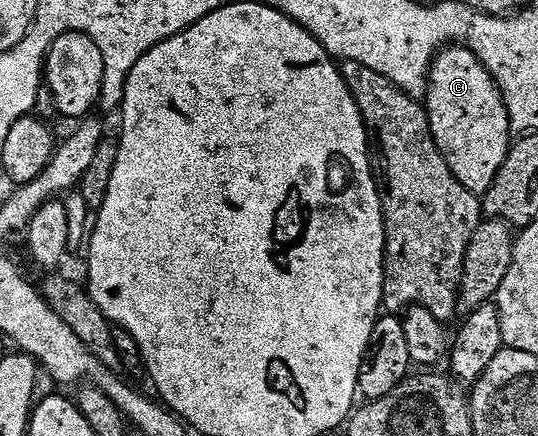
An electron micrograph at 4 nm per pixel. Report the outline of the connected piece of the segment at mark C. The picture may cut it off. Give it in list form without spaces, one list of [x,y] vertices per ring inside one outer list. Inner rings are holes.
[[[447,46],[430,65],[430,83],[424,97],[426,116],[430,119],[432,138],[448,162],[448,170],[456,174],[456,182],[479,198],[496,180],[512,143],[510,115],[498,83],[471,48]]]

